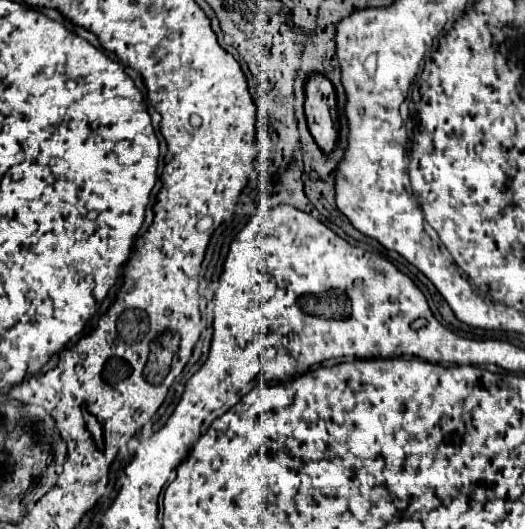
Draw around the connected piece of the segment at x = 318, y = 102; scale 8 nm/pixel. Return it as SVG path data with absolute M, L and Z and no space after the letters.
M309 77L305 87L305 117L309 131L323 153L333 153L333 123L339 123L337 95L327 77Z

